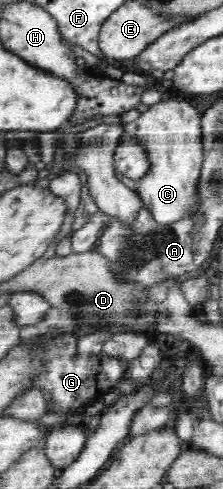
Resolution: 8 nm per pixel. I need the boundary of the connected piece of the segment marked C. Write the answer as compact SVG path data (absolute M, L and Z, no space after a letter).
M165 100L140 114L139 120L124 124L124 132L139 142L149 155L149 170L137 183L137 193L160 226L168 226L193 214L199 204L197 186L203 164L201 118L191 102Z

